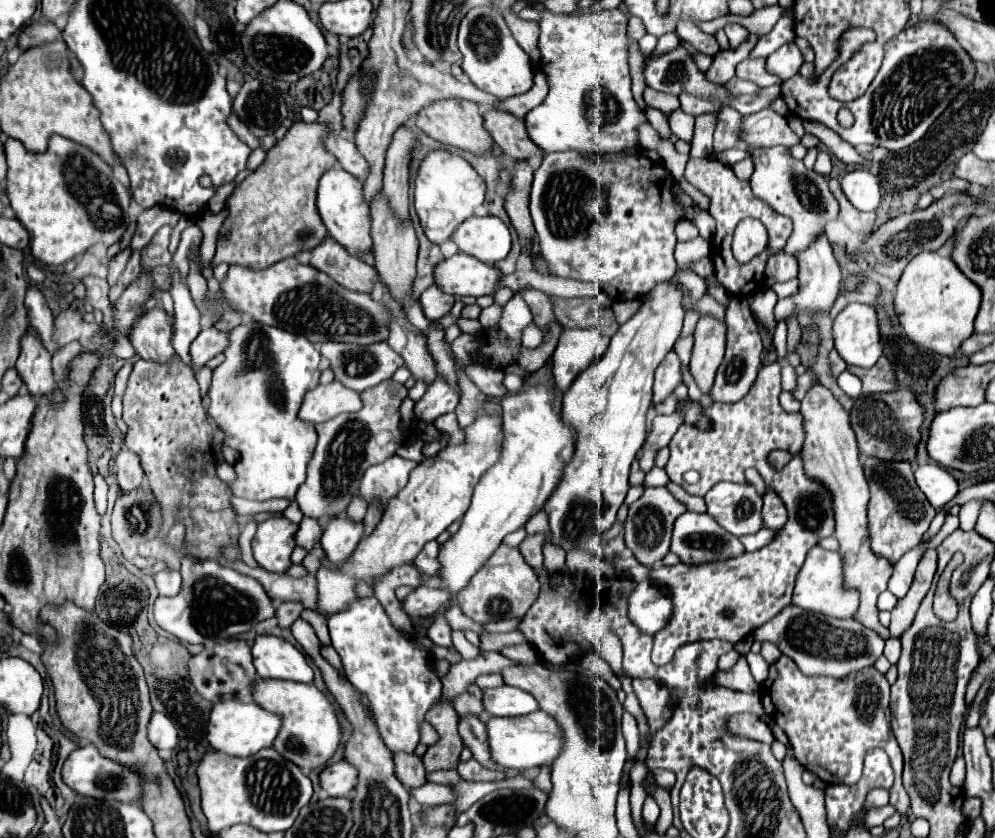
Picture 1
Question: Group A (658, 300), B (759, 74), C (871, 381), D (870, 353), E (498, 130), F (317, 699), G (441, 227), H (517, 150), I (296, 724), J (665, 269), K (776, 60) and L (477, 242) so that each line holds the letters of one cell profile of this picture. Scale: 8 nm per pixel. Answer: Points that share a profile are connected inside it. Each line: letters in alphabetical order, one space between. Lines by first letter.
A
B
C
D
E H
F I
G
J
K
L

